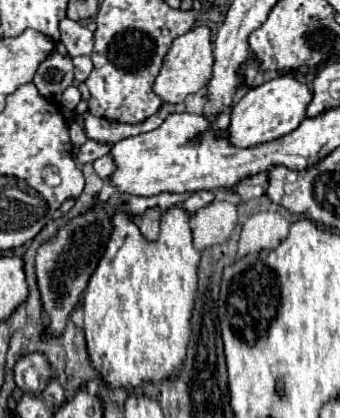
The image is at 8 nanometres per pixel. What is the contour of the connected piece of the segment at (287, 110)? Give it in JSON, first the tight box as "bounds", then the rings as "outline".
{"bounds":[229,75,311,147],"outline":[[[291,75],[275,77],[259,87],[251,87],[231,109],[229,143],[235,147],[255,147],[267,141],[275,141],[299,127],[299,123],[305,119],[309,103],[311,87],[299,83]]]}

